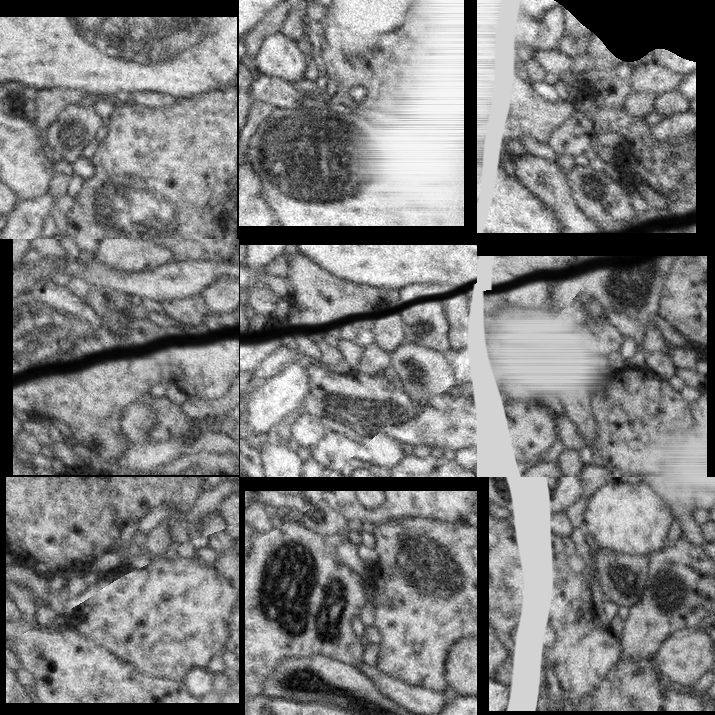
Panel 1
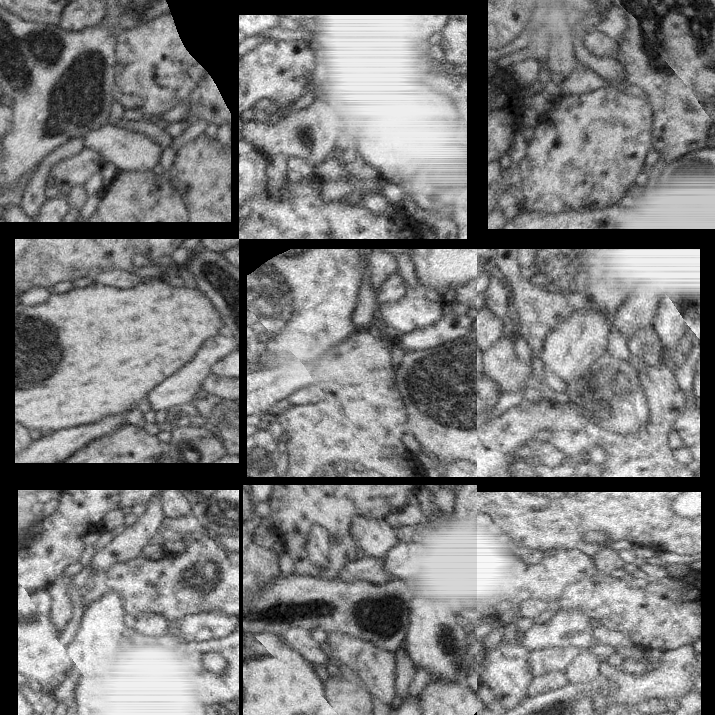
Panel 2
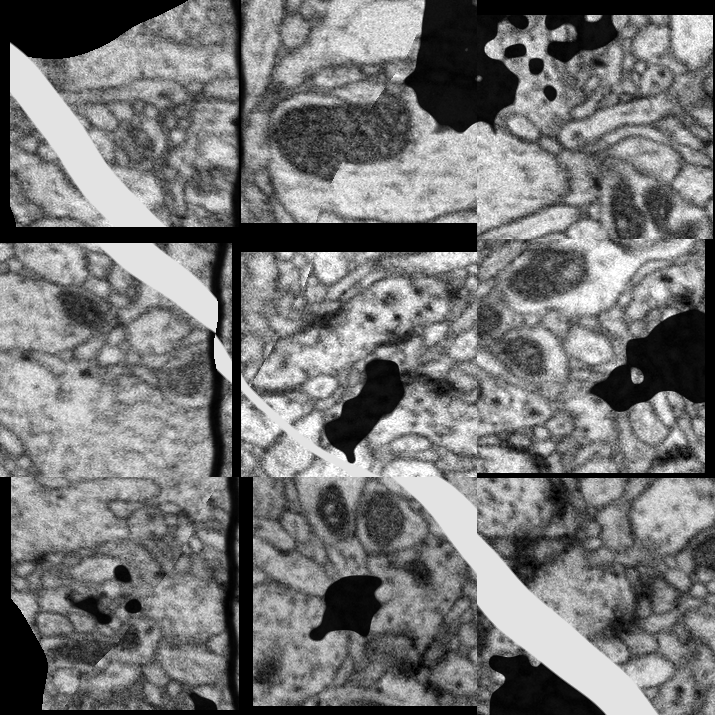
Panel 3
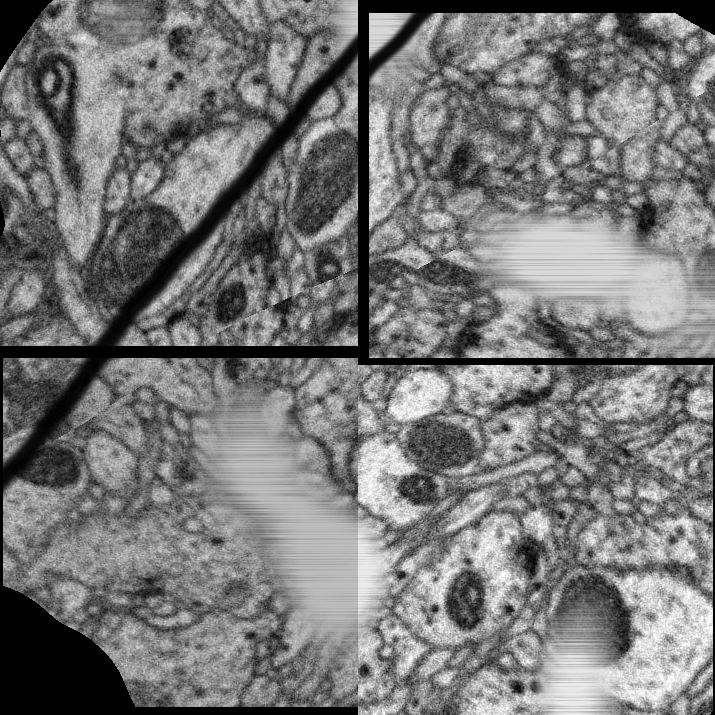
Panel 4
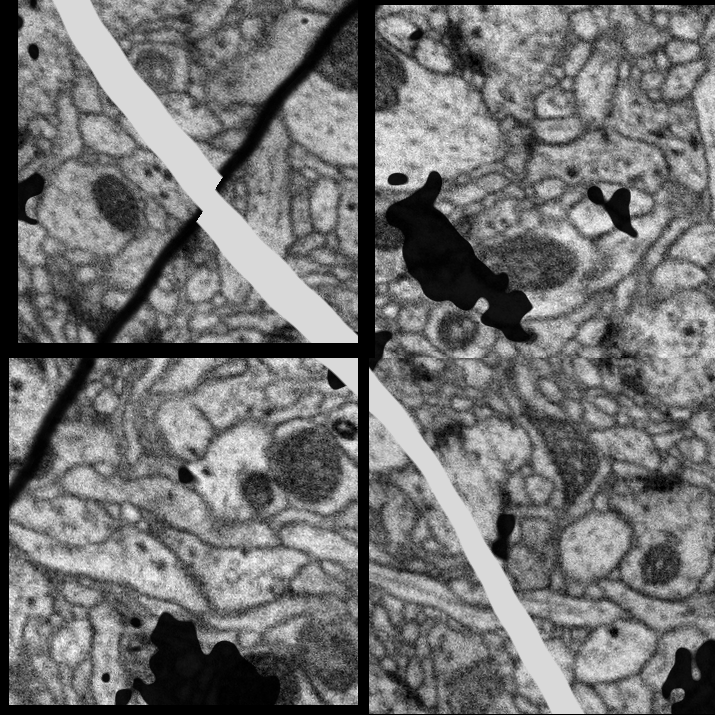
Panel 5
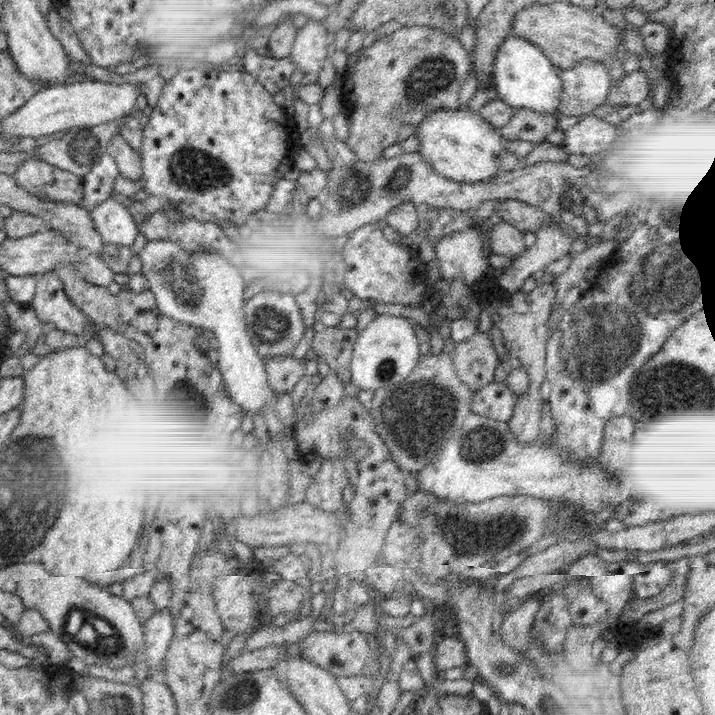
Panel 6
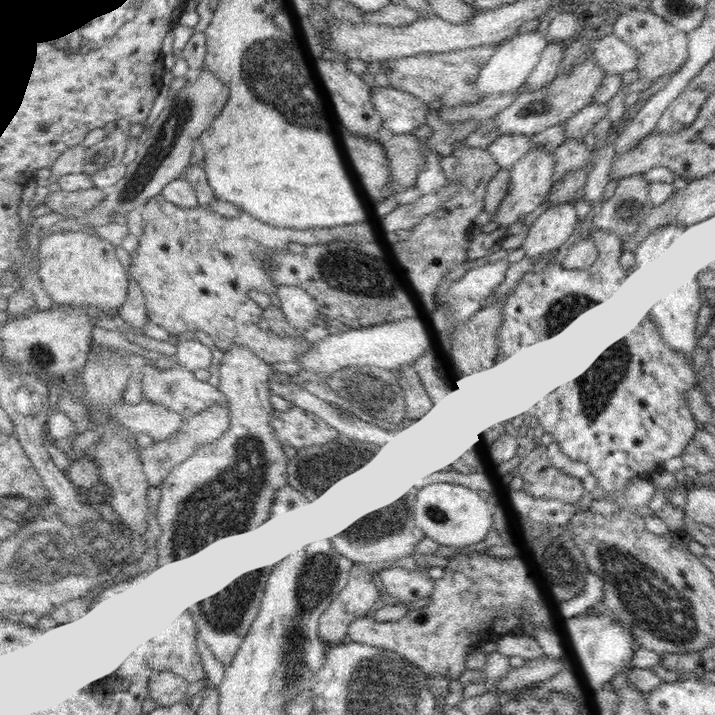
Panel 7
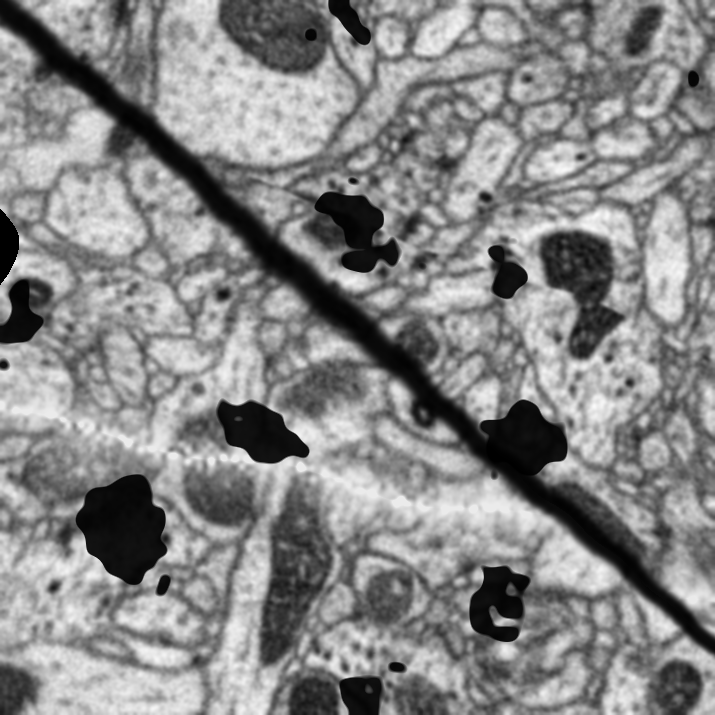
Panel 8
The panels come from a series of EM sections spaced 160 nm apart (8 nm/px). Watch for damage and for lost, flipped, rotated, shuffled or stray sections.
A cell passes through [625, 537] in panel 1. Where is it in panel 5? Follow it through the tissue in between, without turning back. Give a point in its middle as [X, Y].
[591, 550]

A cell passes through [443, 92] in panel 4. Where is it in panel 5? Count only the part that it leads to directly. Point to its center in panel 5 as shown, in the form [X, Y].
[671, 276]

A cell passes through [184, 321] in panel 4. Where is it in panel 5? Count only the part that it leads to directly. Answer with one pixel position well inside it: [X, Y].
[327, 196]

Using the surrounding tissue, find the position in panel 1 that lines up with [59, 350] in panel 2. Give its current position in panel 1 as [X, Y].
[351, 175]

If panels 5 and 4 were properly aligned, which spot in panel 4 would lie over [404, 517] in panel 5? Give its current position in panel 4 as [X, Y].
[510, 405]

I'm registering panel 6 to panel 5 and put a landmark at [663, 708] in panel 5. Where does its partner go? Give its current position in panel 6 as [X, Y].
[595, 33]

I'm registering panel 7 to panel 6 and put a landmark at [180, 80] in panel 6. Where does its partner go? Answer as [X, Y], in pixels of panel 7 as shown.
[691, 360]

